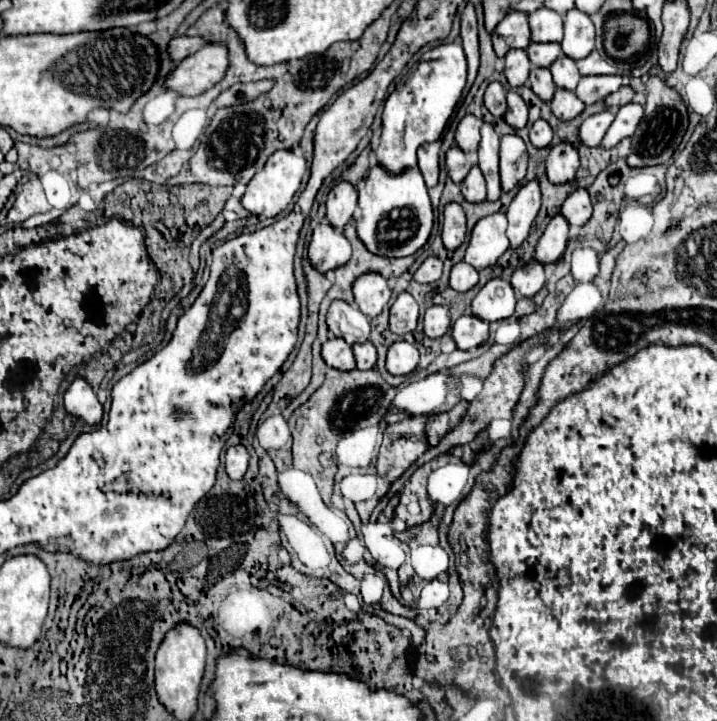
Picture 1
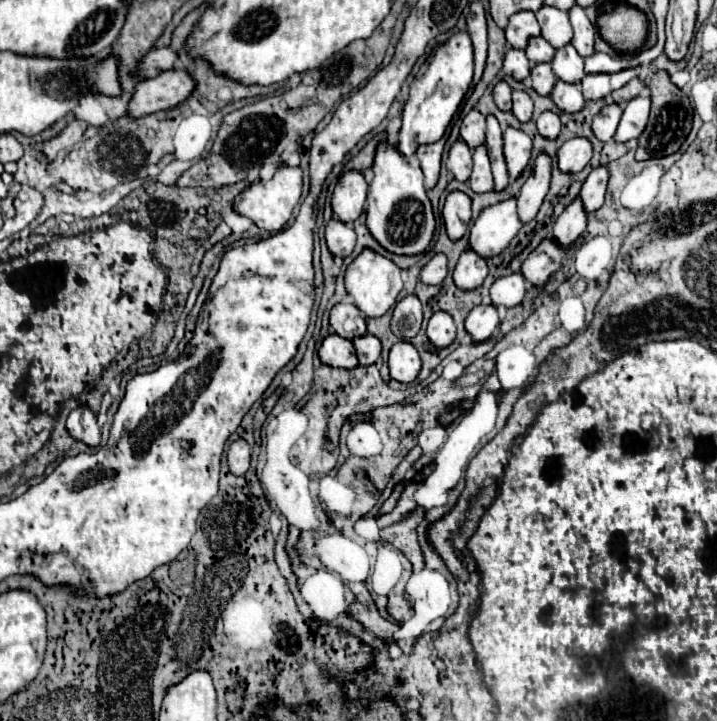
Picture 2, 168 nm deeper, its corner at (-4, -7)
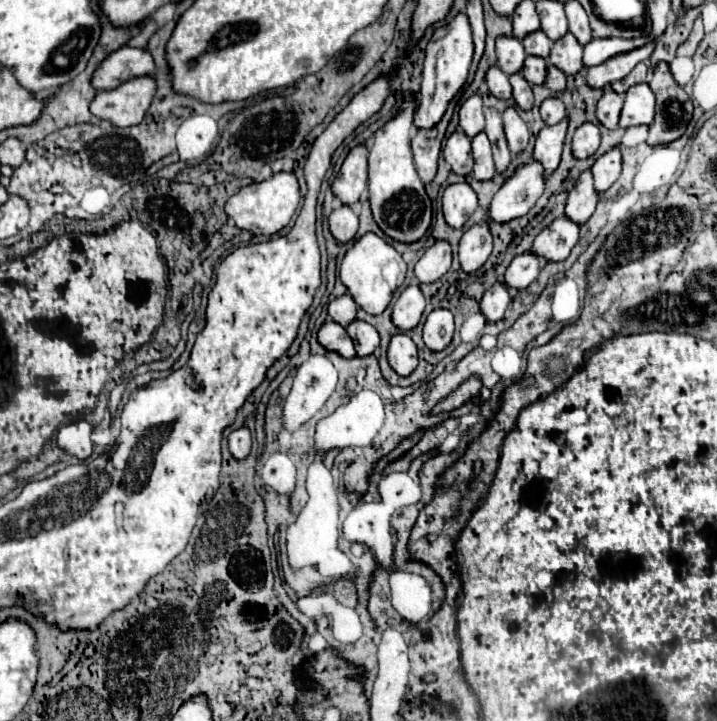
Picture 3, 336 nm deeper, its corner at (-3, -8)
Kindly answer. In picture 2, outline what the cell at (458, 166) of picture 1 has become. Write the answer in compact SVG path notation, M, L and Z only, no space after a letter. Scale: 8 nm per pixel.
M457 140L451 146L445 166L449 172L453 172L455 180L459 180L459 182L469 180L469 176L471 176L471 150L463 140Z

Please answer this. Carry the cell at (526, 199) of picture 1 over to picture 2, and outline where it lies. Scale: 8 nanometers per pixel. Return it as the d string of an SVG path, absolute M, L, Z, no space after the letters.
M539 154L533 164L533 174L527 178L517 196L517 214L521 224L529 224L537 216L547 196L549 180L551 180L551 160L547 154Z

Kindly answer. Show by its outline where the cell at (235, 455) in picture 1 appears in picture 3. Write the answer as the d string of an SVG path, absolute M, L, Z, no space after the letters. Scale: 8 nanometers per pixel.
M248 427L234 429L234 431L228 435L228 443L230 443L230 453L232 453L236 459L246 459L248 453L250 453L250 447L252 447L250 429L248 429Z

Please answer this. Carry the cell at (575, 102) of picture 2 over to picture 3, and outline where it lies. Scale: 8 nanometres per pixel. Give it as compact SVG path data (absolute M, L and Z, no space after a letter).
M548 65L548 75L546 75L544 85L546 85L548 89L556 91L556 93L558 93L558 91L564 91L564 89L566 89L566 75L564 75L558 67Z

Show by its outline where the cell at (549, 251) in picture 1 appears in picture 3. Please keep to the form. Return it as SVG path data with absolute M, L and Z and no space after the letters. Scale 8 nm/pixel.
M590 169L586 173L582 173L574 185L574 189L568 195L568 203L566 203L566 215L576 221L576 223L586 223L590 219L590 215L594 213L598 203L598 191L594 189L594 179Z

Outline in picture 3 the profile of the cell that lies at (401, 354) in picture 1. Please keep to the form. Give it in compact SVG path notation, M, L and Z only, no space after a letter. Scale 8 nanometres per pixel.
M398 333L392 337L388 347L388 363L402 377L408 377L416 369L418 365L416 343L406 333Z

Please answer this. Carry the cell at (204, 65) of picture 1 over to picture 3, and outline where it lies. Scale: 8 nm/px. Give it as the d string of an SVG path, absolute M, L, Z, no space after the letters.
M136 77L124 81L116 89L98 91L90 103L90 111L98 119L116 127L138 125L152 103L154 91L156 83L152 77Z

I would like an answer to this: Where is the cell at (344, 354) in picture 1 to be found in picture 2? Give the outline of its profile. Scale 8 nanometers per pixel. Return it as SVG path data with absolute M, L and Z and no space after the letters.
M329 334L321 348L319 348L319 358L323 364L333 366L333 368L357 368L357 356L351 340L345 340L337 334Z

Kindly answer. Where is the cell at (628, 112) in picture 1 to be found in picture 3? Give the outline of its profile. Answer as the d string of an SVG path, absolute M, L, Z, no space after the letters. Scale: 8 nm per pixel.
M648 83L632 85L626 91L626 101L620 113L620 127L632 127L632 125L650 125L654 121L654 103L656 97Z

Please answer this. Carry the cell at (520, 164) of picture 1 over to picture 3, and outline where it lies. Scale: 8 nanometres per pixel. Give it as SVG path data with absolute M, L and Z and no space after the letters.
M506 107L502 113L502 119L504 119L504 131L506 131L506 139L508 139L510 149L514 153L520 153L528 145L528 137L530 137L526 123L518 115L516 107Z

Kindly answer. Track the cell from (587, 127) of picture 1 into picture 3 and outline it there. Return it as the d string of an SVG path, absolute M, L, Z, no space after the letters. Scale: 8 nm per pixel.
M606 87L602 99L598 101L598 107L596 107L596 115L598 115L600 123L606 125L608 129L614 129L618 125L622 103L624 103L624 95L620 95L614 89Z

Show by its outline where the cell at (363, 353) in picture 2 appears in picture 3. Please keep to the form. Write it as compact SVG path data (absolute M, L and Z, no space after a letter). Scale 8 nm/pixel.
M354 319L348 327L346 327L348 335L352 337L354 341L354 347L356 347L356 355L358 357L366 357L366 355L372 355L374 349L378 347L380 339L378 339L378 331L366 323L366 321L360 321L360 319Z

